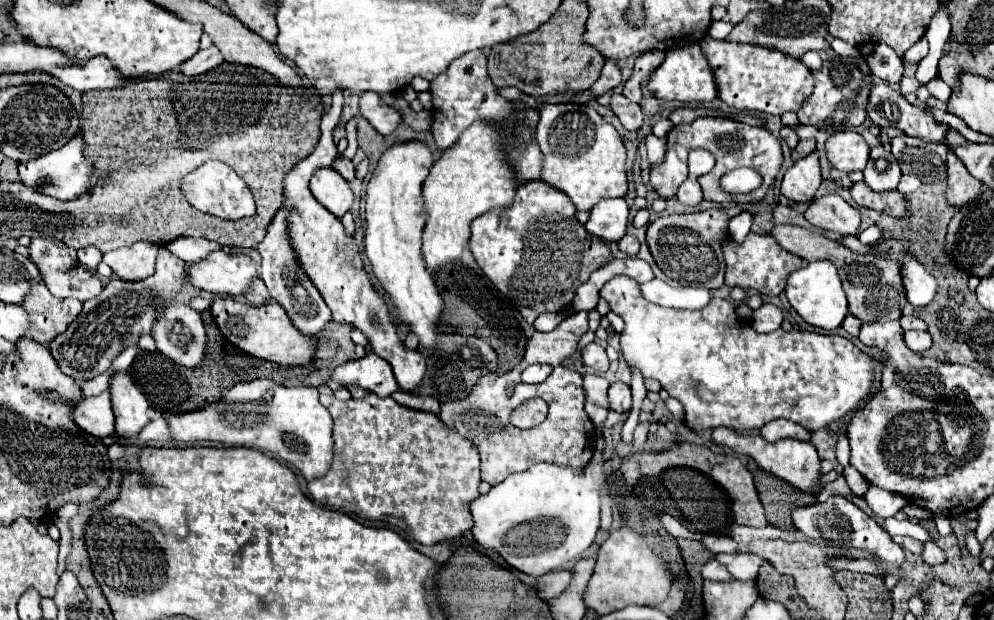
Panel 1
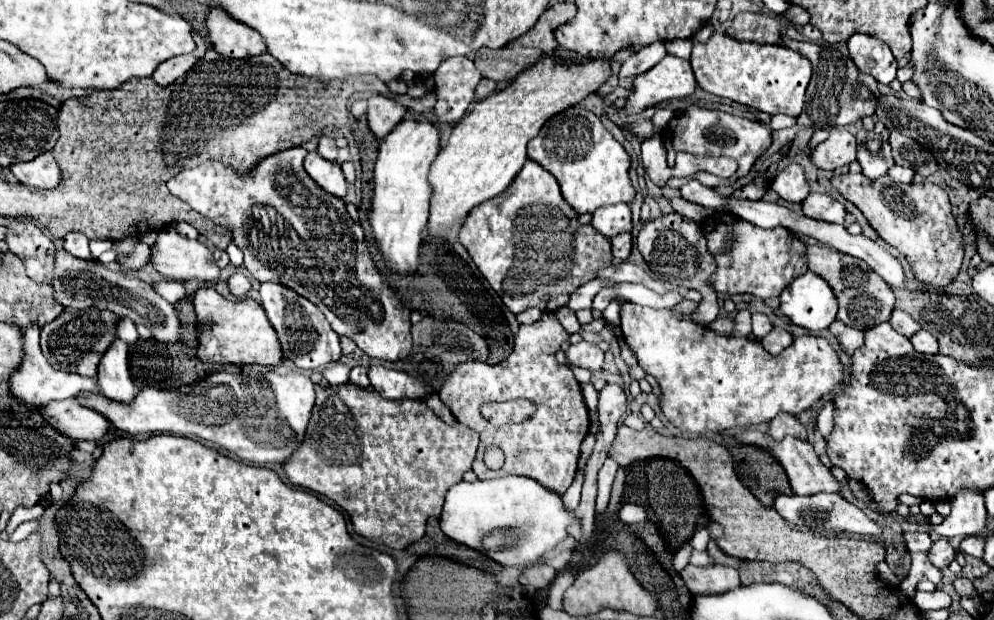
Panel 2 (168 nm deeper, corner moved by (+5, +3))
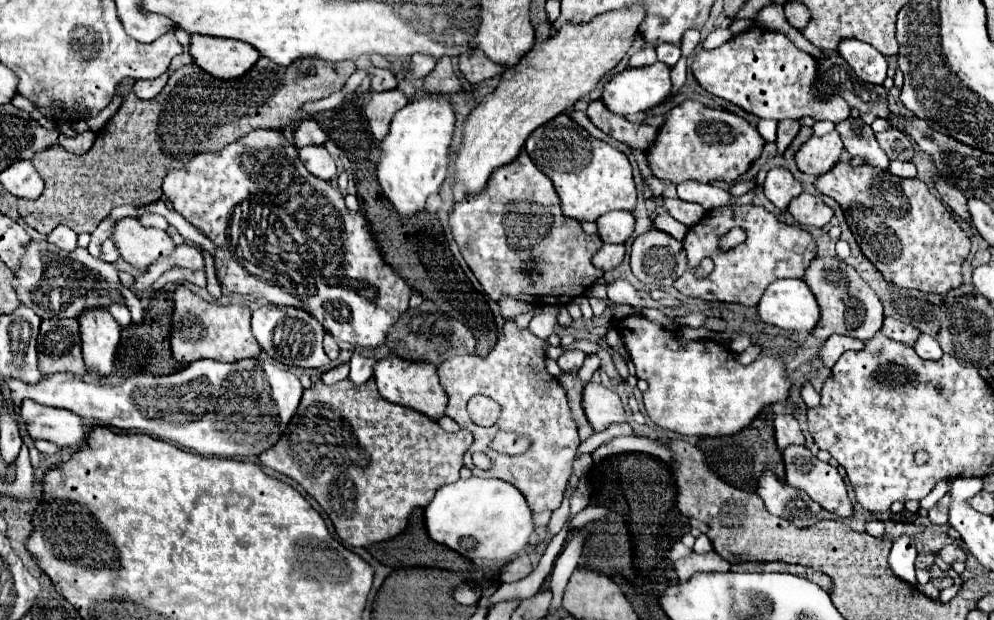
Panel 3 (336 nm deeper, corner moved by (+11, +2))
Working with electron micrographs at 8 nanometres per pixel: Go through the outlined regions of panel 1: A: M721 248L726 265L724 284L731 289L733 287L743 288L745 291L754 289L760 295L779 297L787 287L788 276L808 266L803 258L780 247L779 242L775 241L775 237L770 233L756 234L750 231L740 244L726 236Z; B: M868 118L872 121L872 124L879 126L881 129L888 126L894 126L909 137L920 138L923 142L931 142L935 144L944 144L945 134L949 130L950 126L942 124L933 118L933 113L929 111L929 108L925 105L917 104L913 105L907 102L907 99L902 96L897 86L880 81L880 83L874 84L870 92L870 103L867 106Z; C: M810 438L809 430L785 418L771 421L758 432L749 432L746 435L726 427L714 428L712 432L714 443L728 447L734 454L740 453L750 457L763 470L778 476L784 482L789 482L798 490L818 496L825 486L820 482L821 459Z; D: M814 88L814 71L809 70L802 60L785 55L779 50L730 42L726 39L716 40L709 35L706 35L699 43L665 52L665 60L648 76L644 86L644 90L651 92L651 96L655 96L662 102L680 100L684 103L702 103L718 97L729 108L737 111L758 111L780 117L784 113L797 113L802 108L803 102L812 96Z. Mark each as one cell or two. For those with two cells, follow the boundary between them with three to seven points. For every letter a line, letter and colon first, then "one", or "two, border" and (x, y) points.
A: one
B: one
C: two, border (758, 431), (770, 443), (784, 438), (809, 441)
D: two, border (698, 43), (714, 78), (714, 85), (718, 96)

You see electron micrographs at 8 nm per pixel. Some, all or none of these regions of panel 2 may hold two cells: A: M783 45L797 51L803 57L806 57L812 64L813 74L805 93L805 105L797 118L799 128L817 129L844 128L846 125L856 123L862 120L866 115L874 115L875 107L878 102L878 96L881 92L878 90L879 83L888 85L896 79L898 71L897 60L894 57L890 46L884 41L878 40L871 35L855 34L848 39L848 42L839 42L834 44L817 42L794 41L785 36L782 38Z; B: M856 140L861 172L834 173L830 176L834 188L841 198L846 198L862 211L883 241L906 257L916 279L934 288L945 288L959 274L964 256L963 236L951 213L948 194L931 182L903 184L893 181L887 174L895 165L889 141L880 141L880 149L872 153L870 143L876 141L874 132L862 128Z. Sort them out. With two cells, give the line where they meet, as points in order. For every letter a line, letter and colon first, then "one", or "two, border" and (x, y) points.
A: two, border (847, 42), (847, 51), (851, 60), (878, 83)
B: two, border (860, 172), (871, 179), (886, 174)

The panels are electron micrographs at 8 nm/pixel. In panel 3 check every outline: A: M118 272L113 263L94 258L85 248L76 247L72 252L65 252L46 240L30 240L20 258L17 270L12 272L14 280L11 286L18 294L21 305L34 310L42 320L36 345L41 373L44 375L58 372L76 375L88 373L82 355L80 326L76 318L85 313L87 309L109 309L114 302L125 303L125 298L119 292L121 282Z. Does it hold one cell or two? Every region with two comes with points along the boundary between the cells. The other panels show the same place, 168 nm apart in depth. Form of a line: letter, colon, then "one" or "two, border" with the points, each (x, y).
A: two, border (75, 318), (64, 317), (42, 320)

